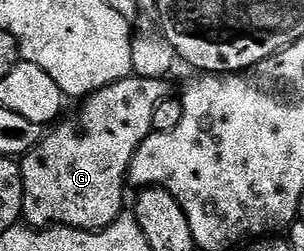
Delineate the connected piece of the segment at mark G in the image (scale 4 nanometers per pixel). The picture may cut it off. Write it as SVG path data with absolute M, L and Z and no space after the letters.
M135 74L124 77L120 82L112 82L108 86L104 86L100 90L90 93L81 101L82 109L75 114L71 120L63 119L61 122L55 123L49 129L50 132L26 157L21 157L20 163L22 166L22 181L24 182L24 202L22 203L22 220L31 228L49 228L51 226L61 226L63 228L79 228L85 232L98 232L101 228L108 227L113 220L117 220L123 215L122 195L128 189L127 176L130 171L130 163L134 157L134 152L146 141L152 134L150 131L150 123L152 122L152 110L160 102L171 99L169 79L156 79L140 77Z

